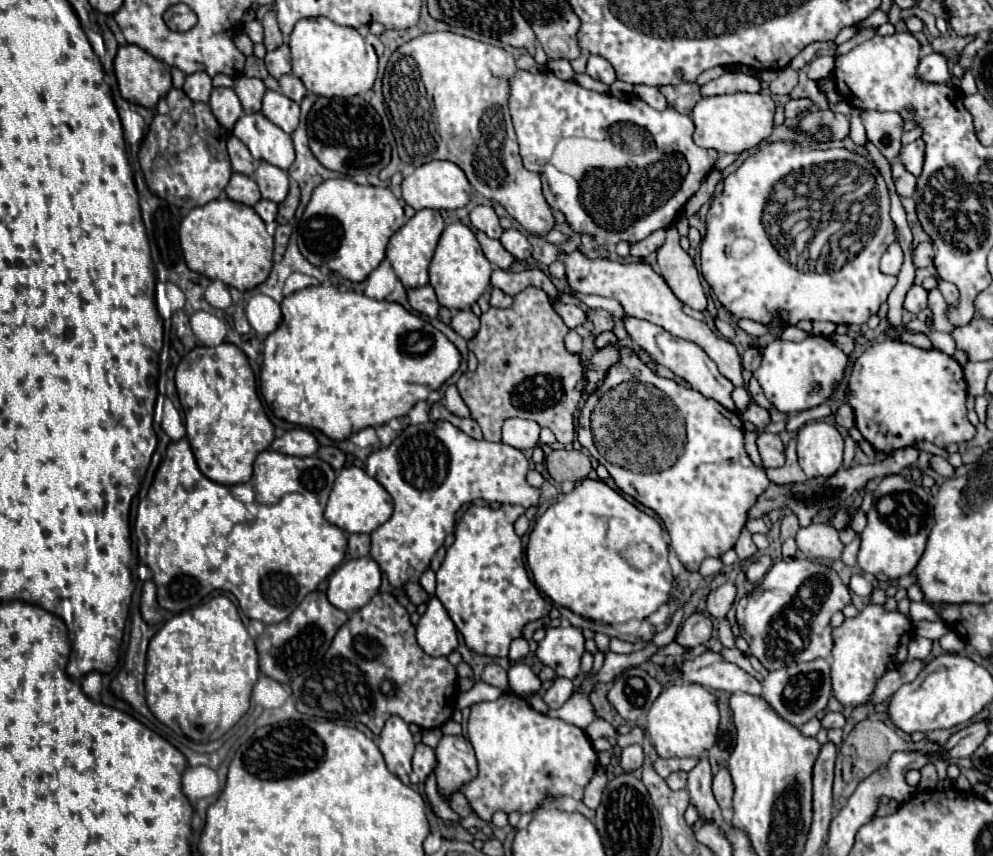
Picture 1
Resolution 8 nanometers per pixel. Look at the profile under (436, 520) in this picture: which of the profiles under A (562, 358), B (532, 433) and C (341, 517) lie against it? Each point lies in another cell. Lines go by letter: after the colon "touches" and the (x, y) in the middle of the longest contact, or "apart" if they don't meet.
A: touches (491, 441)
B: touches (511, 446)
C: touches (386, 491)

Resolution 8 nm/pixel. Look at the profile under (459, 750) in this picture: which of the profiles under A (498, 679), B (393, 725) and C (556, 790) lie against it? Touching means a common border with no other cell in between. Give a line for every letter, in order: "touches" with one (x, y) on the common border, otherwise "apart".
A: apart
B: apart
C: touches (476, 761)

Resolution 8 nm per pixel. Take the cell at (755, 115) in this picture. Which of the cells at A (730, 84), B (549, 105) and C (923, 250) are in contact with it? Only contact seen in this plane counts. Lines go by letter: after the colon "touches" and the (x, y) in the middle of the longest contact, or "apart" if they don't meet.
A: touches (732, 93)
B: touches (694, 140)
C: apart

